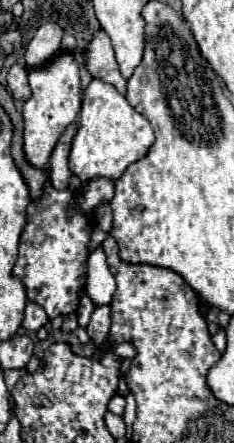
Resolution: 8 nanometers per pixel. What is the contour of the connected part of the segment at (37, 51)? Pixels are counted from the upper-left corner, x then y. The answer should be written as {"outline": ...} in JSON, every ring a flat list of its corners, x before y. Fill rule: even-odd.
{"outline":[[56,23,42,25,26,49,28,67,34,69,46,65,52,57,60,53,60,43,62,43,62,29]]}

